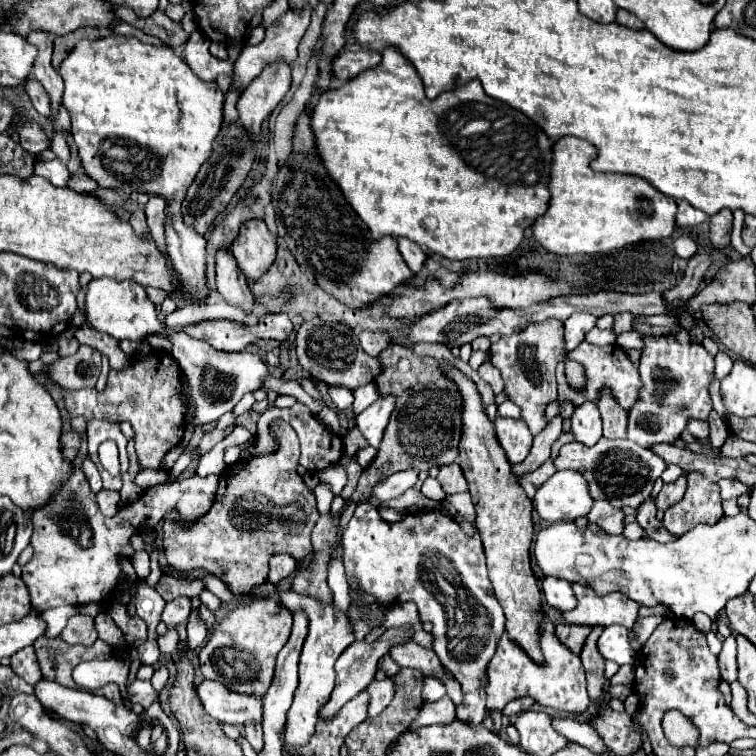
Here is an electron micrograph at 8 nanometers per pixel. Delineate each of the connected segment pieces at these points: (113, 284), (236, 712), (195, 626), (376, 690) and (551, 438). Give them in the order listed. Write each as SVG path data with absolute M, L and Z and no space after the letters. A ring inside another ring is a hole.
M93 279L87 287L87 301L85 301L87 321L95 331L107 333L113 339L133 339L141 341L149 333L165 331L167 327L157 321L157 313L153 303L149 301L145 289L133 281L115 281L115 279Z
M203 681L197 685L197 695L203 699L205 711L217 719L219 723L229 723L229 725L245 725L247 721L259 723L263 719L263 697L261 695L247 695L247 693L235 693L229 691L223 683L219 681Z
M195 609L195 611L191 613L191 617L189 617L189 623L187 623L187 639L189 639L189 649L191 649L191 651L195 651L197 647L203 645L205 633L207 633L207 629L205 629L205 625L199 621L197 609Z
M387 677L383 681L373 681L367 691L373 691L373 703L369 705L369 717L377 717L381 711L387 709L387 705L393 701L395 695L395 679Z
M561 415L553 417L553 419L549 421L549 427L547 427L541 435L537 435L537 437L533 439L533 447L531 447L531 453L527 455L527 459L521 461L521 463L517 463L517 465L511 465L511 473L513 473L515 479L519 479L521 475L527 475L527 473L539 469L539 467L549 459L549 455L551 455L551 445L553 445L553 443L557 441L557 437L561 435L561 423L563 423Z

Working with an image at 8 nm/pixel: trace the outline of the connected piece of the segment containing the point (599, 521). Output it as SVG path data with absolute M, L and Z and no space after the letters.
M595 501L591 513L587 515L587 519L595 525L599 525L605 533L609 535L621 535L623 533L623 519L625 519L625 513L621 509L615 509L615 507L609 507L609 503L605 501Z

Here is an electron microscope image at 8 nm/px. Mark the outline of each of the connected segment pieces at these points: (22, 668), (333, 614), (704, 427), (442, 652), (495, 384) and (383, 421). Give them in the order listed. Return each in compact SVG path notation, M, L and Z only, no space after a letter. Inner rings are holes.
M25 647L25 649L17 651L17 655L11 657L11 669L31 685L41 681L41 669L39 669L33 647Z
M291 590L278 592L281 603L290 611L295 612L305 607L305 613L309 615L309 633L299 661L299 687L295 691L293 705L287 713L287 731L285 731L289 745L305 745L309 741L309 735L313 735L313 725L317 723L319 709L329 701L329 695L335 687L333 665L337 657L355 641L355 633L349 611L339 611L333 603L323 605L313 597L302 596Z
M689 421L687 431L691 431L697 439L707 439L709 437L709 423L707 421Z
M361 503L355 507L351 521L343 529L343 549L345 549L345 571L353 575L357 583L361 583L363 591L375 595L377 601L385 607L413 601L417 605L421 621L433 623L433 651L441 659L443 667L451 671L451 675L461 683L463 703L457 705L457 719L469 725L479 725L485 719L485 687L487 687L487 665L495 655L497 643L505 631L505 615L497 597L493 595L493 587L487 577L485 553L481 545L481 537L467 535L461 527L443 511L427 511L407 515L399 523L387 523L379 517L377 509L371 503Z
M485 361L485 363L479 367L479 375L481 375L481 379L485 379L485 381L493 387L495 393L501 393L501 391L505 389L505 383L503 383L503 379L501 379L499 369L495 369L489 361Z
M379 395L375 403L371 403L361 415L357 415L357 427L373 447L379 447L381 435L387 427L393 409L395 409L395 397Z

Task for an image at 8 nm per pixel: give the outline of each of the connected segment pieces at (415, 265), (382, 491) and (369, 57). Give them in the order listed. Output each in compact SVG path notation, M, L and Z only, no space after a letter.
M399 237L399 239L401 239L401 241L399 241L399 251L401 251L407 267L409 267L413 273L417 273L417 271L423 267L425 259L427 259L425 253L421 251L421 247L419 247L417 243L413 243L413 241L405 239L405 237Z
M399 471L393 473L389 479L385 479L385 483L381 483L381 487L377 487L375 497L377 499L395 499L399 495L403 495L409 487L413 487L417 483L417 471Z
M359 49L359 51L343 51L333 59L333 77L337 81L349 81L357 77L359 73L377 67L381 63L381 51L369 51L369 49Z

